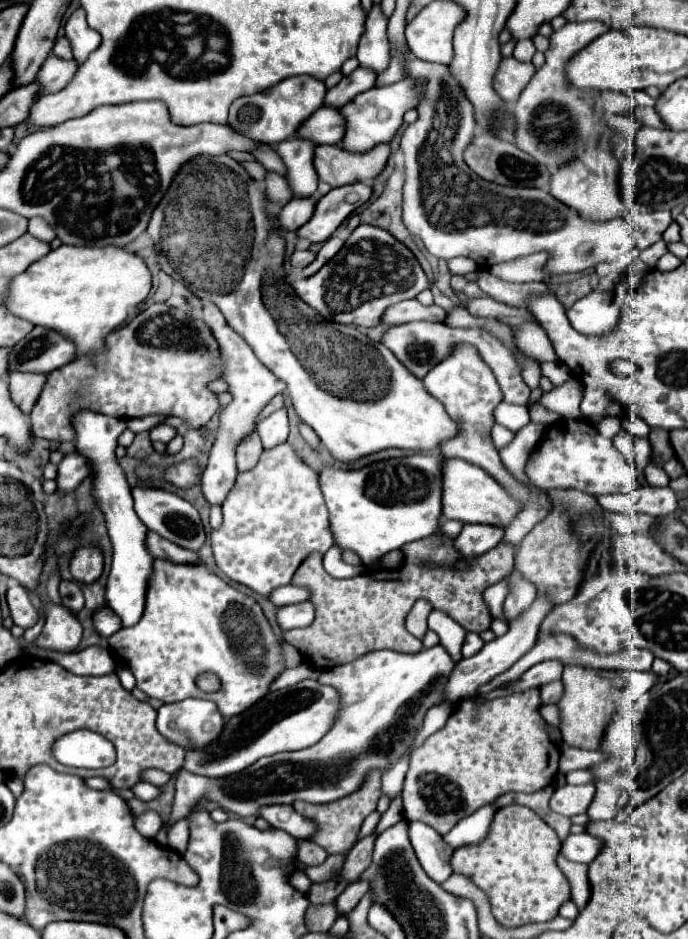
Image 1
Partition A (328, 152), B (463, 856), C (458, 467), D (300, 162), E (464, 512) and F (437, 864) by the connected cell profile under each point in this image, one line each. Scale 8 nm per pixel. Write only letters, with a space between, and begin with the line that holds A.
A
B
C E
D
F

